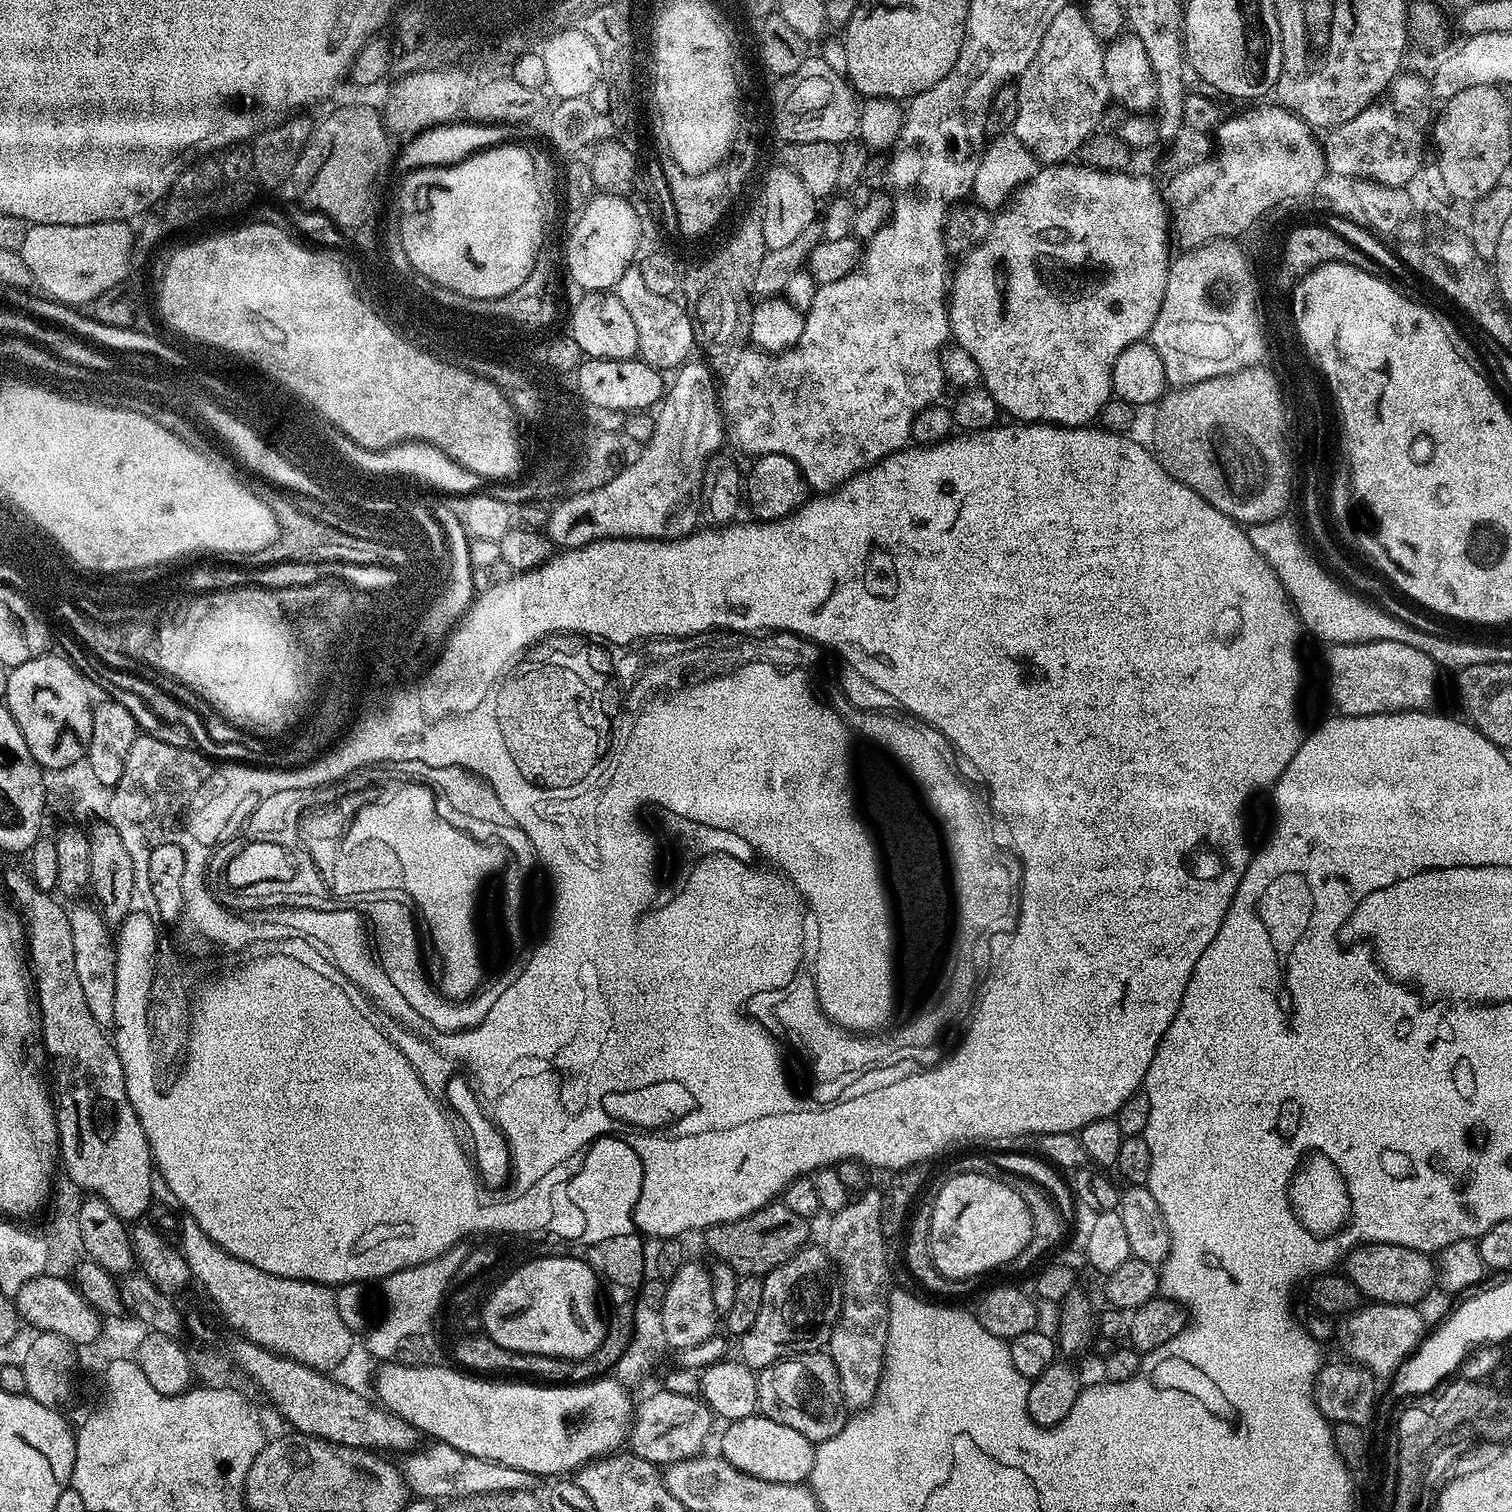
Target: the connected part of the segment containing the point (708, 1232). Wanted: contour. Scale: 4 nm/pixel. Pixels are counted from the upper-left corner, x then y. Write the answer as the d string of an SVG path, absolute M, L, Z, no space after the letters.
M773 1202L737 1220L703 1229L702 1236L705 1246L717 1256L716 1260L732 1268L738 1277L763 1278L805 1247L804 1224L805 1217L794 1214L794 1210L790 1210L783 1202Z

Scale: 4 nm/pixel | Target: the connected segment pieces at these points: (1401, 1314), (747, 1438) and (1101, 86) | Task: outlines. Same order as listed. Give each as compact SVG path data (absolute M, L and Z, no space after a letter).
M1368 1302L1351 1313L1344 1322L1344 1352L1348 1355L1344 1356L1351 1363L1371 1371L1376 1378L1395 1377L1400 1364L1421 1347L1426 1336L1426 1323L1419 1307L1411 1304Z
M753 1414L741 1420L733 1420L725 1428L728 1429L725 1430L724 1437L720 1440L721 1449L719 1448L719 1451L724 1459L729 1460L738 1470L742 1470L754 1478L783 1484L803 1484L812 1475L816 1444L808 1440L806 1434L798 1434L798 1430L790 1430L790 1426L782 1426L782 1422L774 1422L759 1414Z
M1069 2L1058 10L1042 46L1038 46L1038 54L1034 54L1034 62L1026 66L1015 85L1018 116L1014 134L1035 153L1037 161L1048 166L1071 161L1101 127L1100 119L1112 100L1104 49L1081 5L1079 8L1076 2Z

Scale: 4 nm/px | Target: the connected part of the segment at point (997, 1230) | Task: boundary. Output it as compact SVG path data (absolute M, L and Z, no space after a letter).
M958 1173L949 1175L940 1188L936 1200L931 1201L932 1220L929 1230L930 1258L938 1272L948 1280L963 1281L979 1278L983 1272L992 1272L1003 1264L1017 1259L1032 1237L1030 1210L1003 1179L983 1177L982 1174Z

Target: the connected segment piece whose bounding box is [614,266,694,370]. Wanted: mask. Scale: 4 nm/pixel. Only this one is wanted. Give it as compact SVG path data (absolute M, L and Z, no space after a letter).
M639 266L628 268L626 274L622 274L622 278L618 278L614 291L617 298L622 302L622 306L626 306L626 310L634 322L634 327L638 330L638 342L640 343L639 359L645 360L652 368L661 370L667 370L667 368L675 370L690 359L693 355L692 324L694 328L694 320L690 315L689 309L687 312L679 304L679 299L663 296L662 294L654 294L650 291L649 287L646 286L646 281L642 279L642 270Z

